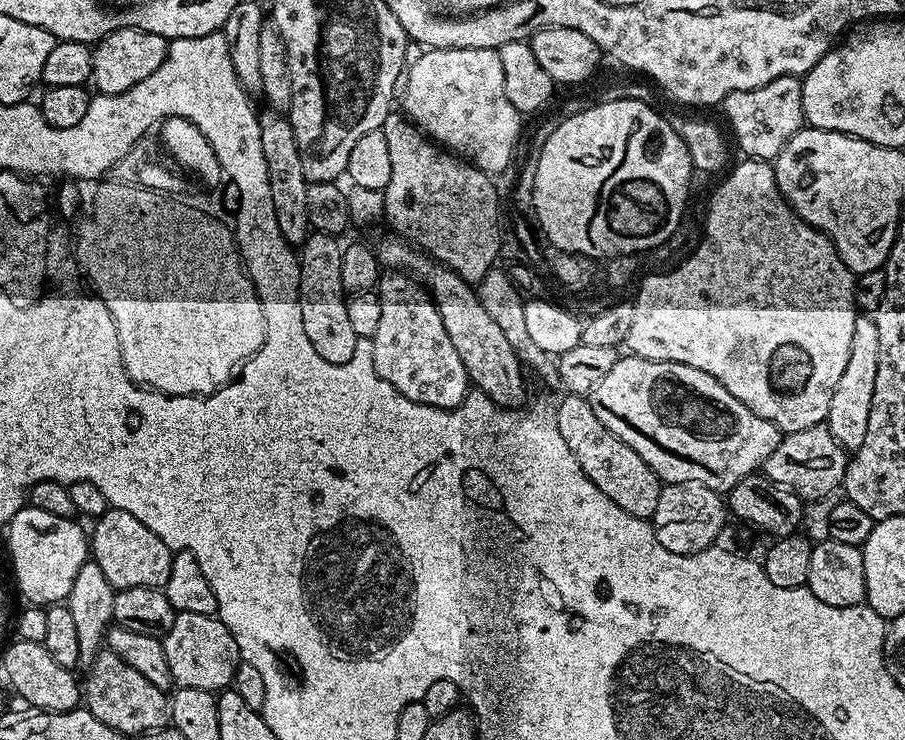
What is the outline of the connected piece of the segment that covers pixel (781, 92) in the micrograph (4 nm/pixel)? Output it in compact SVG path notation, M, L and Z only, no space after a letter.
M798 76L774 78L766 86L754 90L730 94L722 105L724 116L736 135L736 144L744 151L745 157L753 160L775 161L776 155L805 127L802 110L802 80Z

